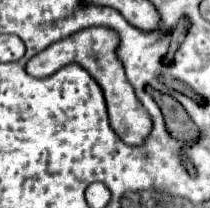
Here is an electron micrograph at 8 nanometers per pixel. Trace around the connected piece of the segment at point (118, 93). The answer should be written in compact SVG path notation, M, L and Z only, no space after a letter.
M102 26L91 27L60 40L60 42L50 44L46 50L42 50L40 54L36 54L27 62L25 70L34 78L46 78L48 74L54 74L56 70L60 70L62 66L66 66L70 62L80 64L84 70L88 70L88 74L104 90L104 98L106 98L112 130L126 144L142 144L144 138L148 136L150 128L152 128L152 122L150 122L148 112L140 104L140 100L136 100L136 94L134 94L132 86L126 82L124 68L122 68L120 60L116 60L116 44L118 44L116 32L112 32L112 30Z

